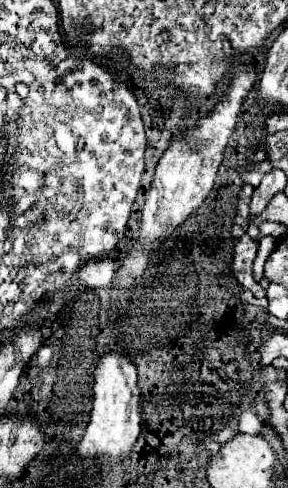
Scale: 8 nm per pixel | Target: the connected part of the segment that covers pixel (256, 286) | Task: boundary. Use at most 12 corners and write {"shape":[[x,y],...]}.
{"shape":[[238,225],[234,237],[234,277],[256,297],[264,297],[262,285],[252,277],[258,239]]}

